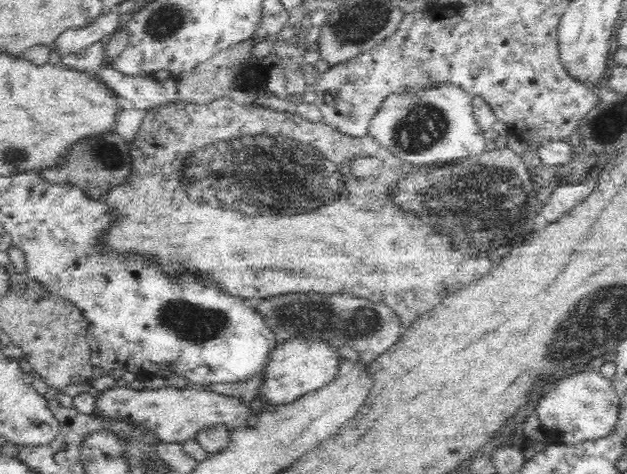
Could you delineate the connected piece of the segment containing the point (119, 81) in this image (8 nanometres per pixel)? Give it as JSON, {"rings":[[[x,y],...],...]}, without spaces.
{"rings":[[[104,65],[98,73],[92,72],[92,75],[112,86],[120,98],[134,103],[135,109],[154,110],[182,101],[176,77],[127,76],[113,69],[112,65]]]}

